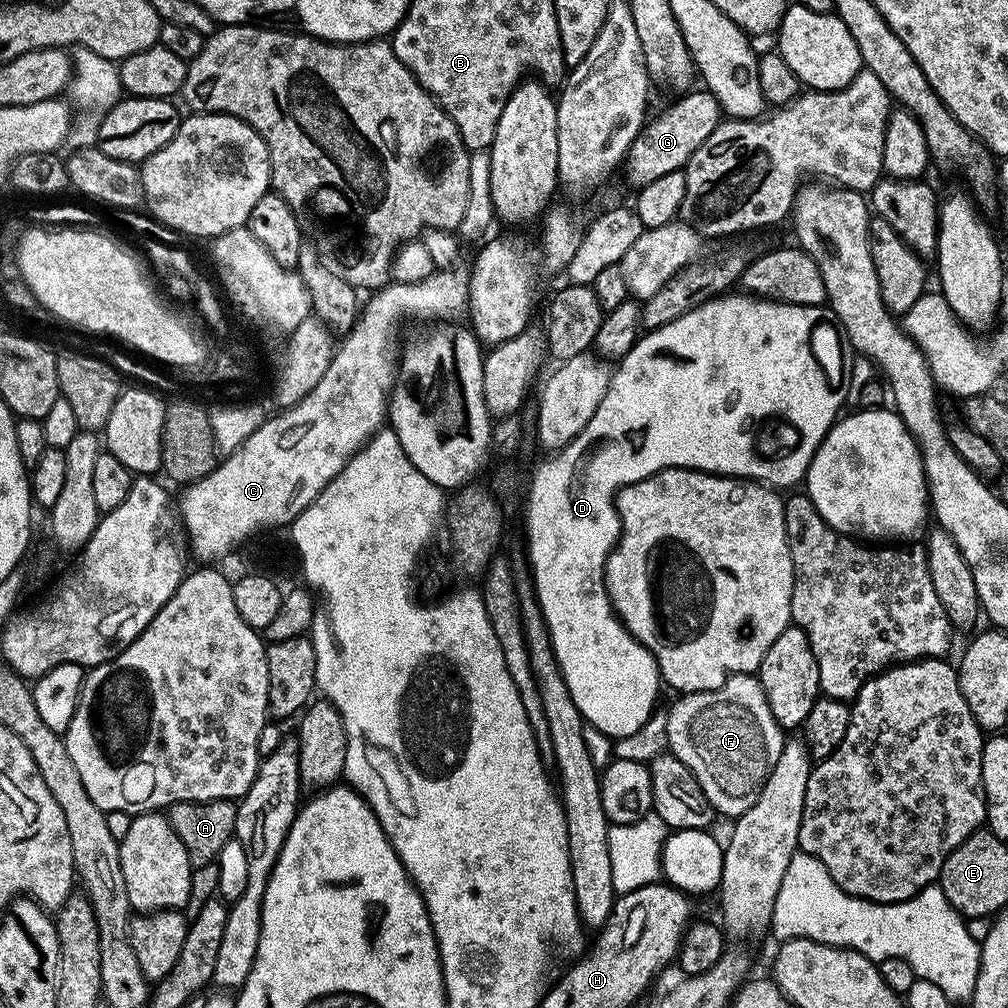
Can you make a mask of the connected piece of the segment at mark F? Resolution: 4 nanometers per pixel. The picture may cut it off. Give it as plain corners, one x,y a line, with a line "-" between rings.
737,672
718,690
686,692
676,699
667,709
667,751
698,778
713,811
735,820
755,804
786,741
785,729
770,714
760,677

